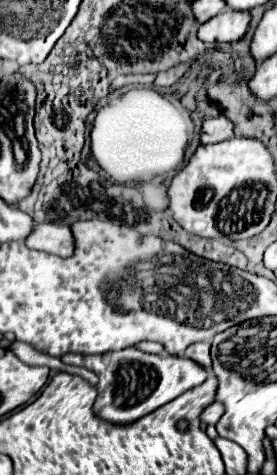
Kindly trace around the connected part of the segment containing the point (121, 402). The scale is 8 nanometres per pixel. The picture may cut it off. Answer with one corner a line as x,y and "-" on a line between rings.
123,348
117,352
87,354
87,356
69,352
61,356
61,362
85,366
99,376
99,386
97,386
99,396
95,400
95,414
111,424
131,424
151,414
155,408
161,408
163,404
175,400
183,392
203,384
207,378
207,370
187,358
179,356
163,358
157,354
145,354
135,348

